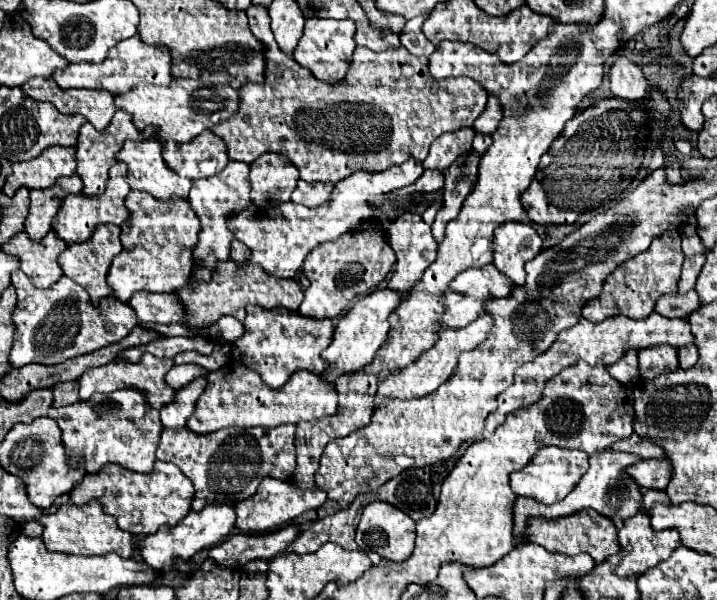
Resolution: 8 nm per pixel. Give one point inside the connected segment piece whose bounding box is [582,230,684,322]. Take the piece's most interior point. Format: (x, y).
(632, 289)

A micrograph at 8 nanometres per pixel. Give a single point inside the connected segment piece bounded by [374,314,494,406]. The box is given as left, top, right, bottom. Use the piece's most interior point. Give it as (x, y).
(433, 367)

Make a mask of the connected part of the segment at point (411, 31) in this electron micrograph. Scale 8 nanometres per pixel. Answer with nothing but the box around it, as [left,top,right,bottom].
[400,16,436,56]

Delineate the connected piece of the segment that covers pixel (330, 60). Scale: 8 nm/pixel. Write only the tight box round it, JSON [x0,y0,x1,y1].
[292,18,356,82]

